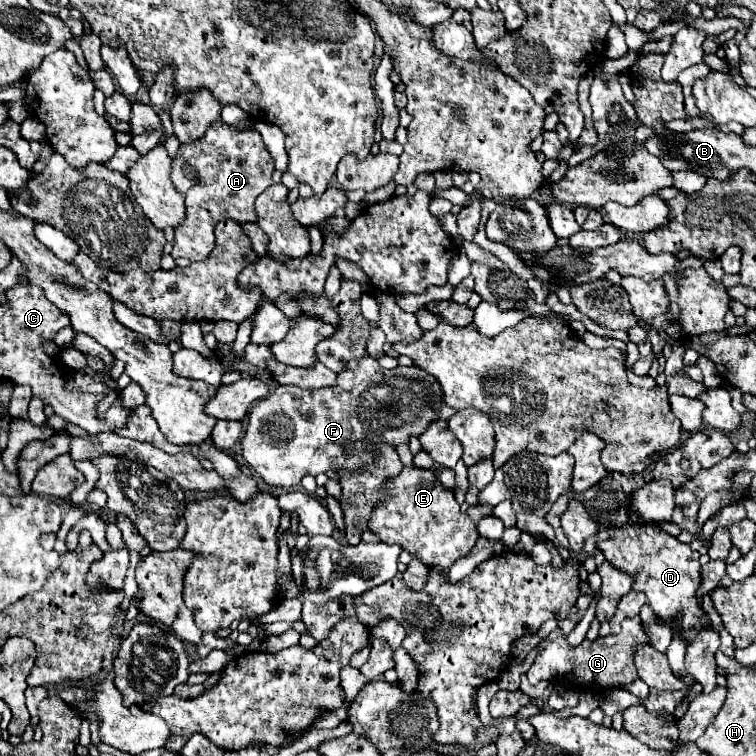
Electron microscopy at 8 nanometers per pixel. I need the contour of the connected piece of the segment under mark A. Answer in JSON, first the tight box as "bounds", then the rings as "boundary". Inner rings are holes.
{"bounds":[172,121,272,261],"boundary":[[[216,121],[212,129],[206,131],[204,139],[198,139],[190,145],[180,145],[178,155],[172,159],[172,181],[176,191],[184,193],[186,197],[186,221],[176,227],[176,243],[172,249],[172,257],[188,257],[190,261],[206,259],[208,253],[214,249],[214,225],[222,219],[232,219],[236,223],[254,223],[254,201],[256,197],[272,185],[272,157],[268,147],[262,141],[262,135],[256,129],[236,131],[222,121]]]}

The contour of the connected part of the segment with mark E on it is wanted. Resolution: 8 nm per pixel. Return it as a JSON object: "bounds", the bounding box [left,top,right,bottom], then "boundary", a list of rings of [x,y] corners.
{"bounds":[370,467,478,569],"boundary":[[[404,467],[388,485],[388,495],[390,497],[374,509],[370,519],[370,531],[376,533],[382,543],[400,545],[428,567],[442,569],[448,569],[458,557],[468,555],[474,547],[478,539],[476,523],[460,509],[454,493],[446,491],[432,471]]]}

